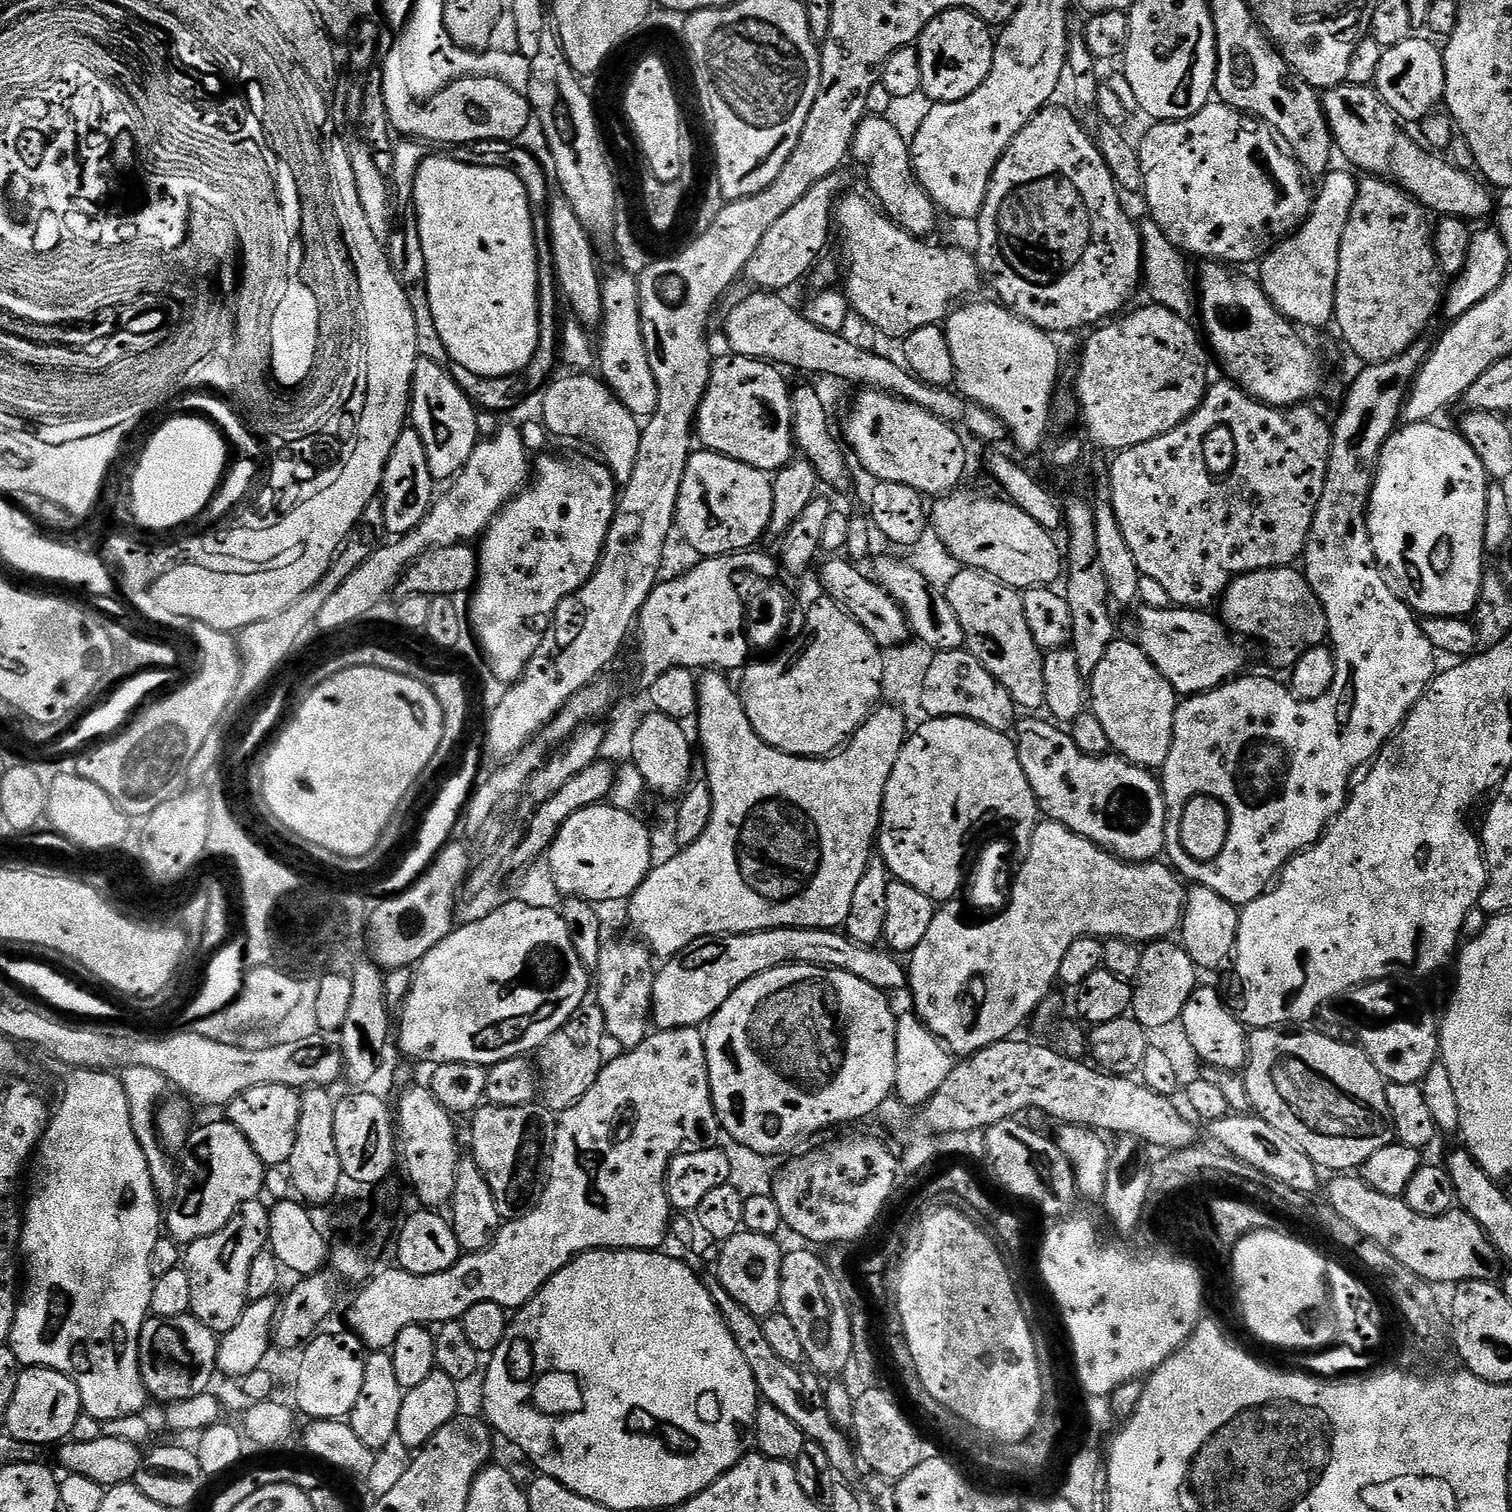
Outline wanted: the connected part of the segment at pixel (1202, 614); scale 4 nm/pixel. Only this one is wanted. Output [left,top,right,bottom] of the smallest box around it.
[1135,606,1245,697]

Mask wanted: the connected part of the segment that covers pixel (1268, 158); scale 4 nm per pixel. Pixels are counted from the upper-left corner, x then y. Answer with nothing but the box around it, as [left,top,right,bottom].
[1138,102,1314,265]

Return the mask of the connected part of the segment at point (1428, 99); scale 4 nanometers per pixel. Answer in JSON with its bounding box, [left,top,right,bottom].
[1374,34,1446,124]

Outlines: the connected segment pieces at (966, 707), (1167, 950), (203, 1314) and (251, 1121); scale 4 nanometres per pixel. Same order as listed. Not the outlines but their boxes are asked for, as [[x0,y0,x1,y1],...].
[[922,647,1018,734],[1130,941,1199,1032],[183,1198,272,1334],[227,1086,301,1166]]

